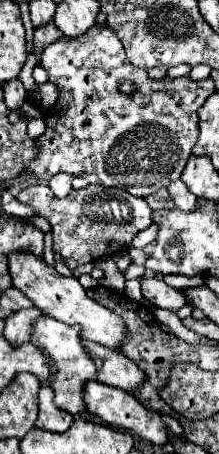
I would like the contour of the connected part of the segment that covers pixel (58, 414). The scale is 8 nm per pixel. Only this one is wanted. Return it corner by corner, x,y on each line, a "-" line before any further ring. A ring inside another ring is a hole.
42,387
38,399
40,399
40,403
38,403
40,413
38,413
38,419
36,419
36,427
50,431
50,433
64,433
70,427
74,417
70,413
66,413
64,409
58,409
54,405
52,387

